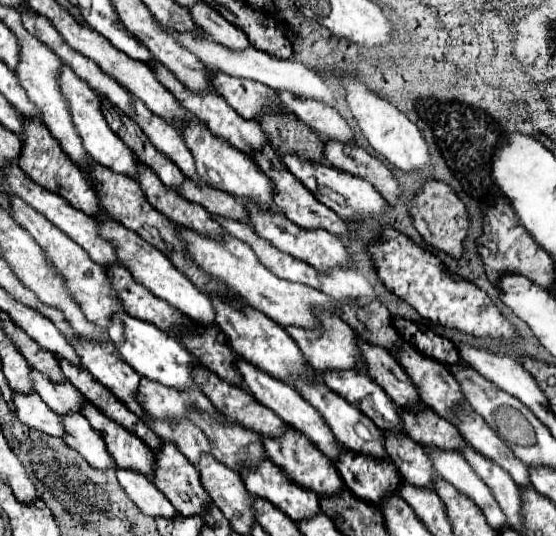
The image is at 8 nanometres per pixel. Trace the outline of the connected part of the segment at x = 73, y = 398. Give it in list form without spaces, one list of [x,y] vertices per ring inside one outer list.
[[[32,370],[32,378],[36,384],[36,392],[38,396],[60,416],[66,416],[70,412],[82,412],[82,406],[86,404],[86,398],[70,384],[50,384],[50,380],[46,376],[42,376],[40,372]]]

